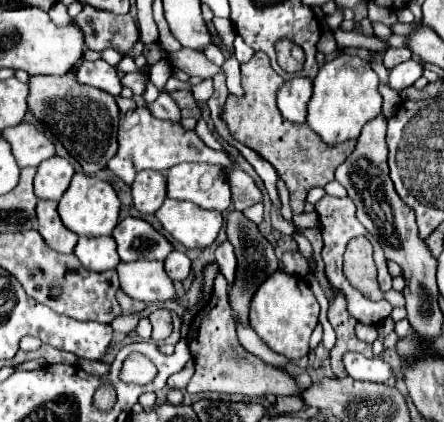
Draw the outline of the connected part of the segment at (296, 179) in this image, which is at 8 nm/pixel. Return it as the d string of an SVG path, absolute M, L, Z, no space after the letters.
M254 53L254 57L240 65L242 71L242 87L246 97L238 99L234 95L228 97L224 109L224 121L228 123L230 133L258 155L262 155L278 173L278 177L286 183L290 191L290 205L293 214L304 213L306 193L312 187L324 187L334 179L336 167L354 151L356 141L350 139L340 145L326 145L308 125L294 125L282 117L276 107L276 91L284 83L284 79L270 67L270 59L266 53Z

